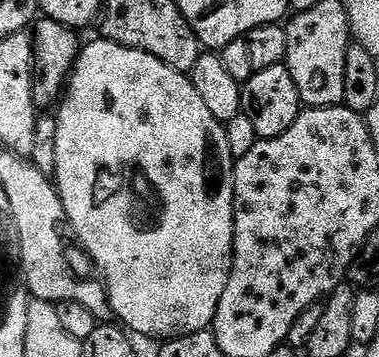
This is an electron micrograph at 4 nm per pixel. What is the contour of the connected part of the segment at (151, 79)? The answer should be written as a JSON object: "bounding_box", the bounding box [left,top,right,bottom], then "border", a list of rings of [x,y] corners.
{"bounding_box":[55,38,234,338],"border":[[[104,38],[94,44],[86,43],[77,56],[77,64],[63,93],[57,118],[57,141],[55,142],[55,187],[63,202],[65,218],[72,235],[85,247],[85,252],[97,263],[100,279],[109,293],[113,316],[130,333],[141,336],[172,338],[204,332],[210,327],[219,310],[223,290],[227,290],[229,272],[233,269],[233,166],[234,158],[227,146],[225,125],[211,118],[211,110],[195,91],[192,79],[186,73],[171,70],[159,58],[143,50],[128,48]]]}

